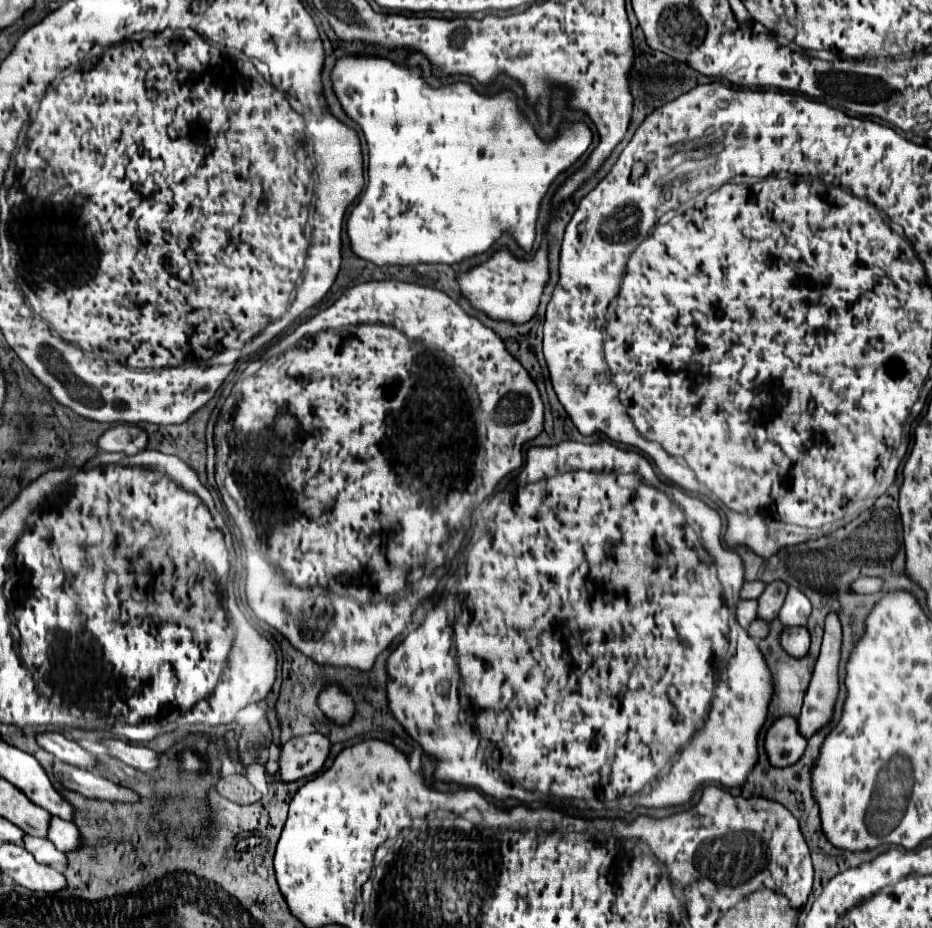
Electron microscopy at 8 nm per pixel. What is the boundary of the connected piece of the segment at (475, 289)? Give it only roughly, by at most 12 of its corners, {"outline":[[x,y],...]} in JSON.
{"outline":[[500,250],[458,278],[474,308],[524,324],[548,280],[532,260]]}

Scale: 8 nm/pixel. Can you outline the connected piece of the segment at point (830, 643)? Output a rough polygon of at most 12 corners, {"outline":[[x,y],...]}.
{"outline":[[826,616],[820,658],[806,692],[798,732],[810,738],[830,716],[838,694],[842,630]]}

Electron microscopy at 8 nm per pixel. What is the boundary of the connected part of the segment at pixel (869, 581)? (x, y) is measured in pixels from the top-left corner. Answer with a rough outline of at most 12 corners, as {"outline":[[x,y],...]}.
{"outline":[[858,578],[852,594],[872,594],[882,588],[880,578]]}

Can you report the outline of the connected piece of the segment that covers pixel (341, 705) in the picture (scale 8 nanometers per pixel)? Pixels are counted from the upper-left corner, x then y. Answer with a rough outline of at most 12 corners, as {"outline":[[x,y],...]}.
{"outline":[[338,686],[320,692],[322,712],[346,724],[354,702]]}

